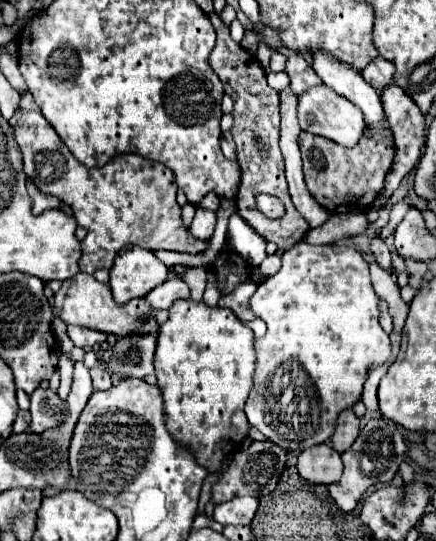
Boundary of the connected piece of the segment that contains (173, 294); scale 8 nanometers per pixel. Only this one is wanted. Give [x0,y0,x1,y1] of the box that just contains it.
[145,277,189,309]

